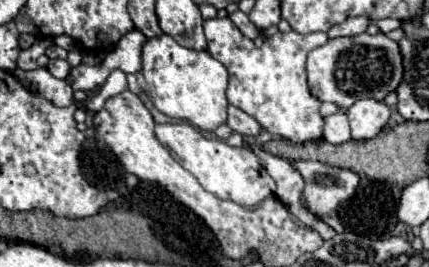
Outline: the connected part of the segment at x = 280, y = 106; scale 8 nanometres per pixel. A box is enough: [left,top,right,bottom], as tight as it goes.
[203,18,329,144]

